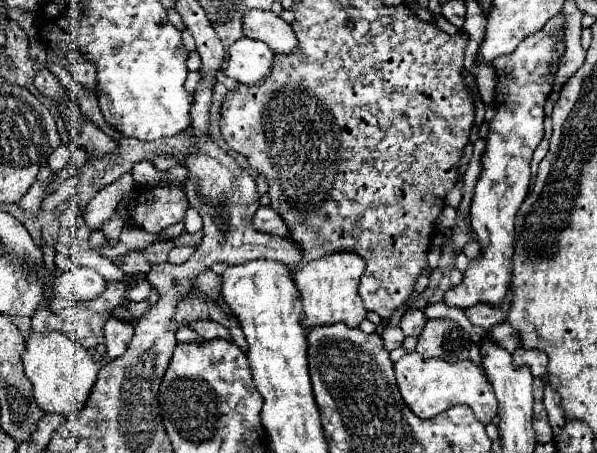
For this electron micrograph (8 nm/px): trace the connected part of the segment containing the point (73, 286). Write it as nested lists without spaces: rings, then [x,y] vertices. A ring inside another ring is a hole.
[[[75,267],[55,277],[55,297],[69,301],[95,299],[105,289],[105,279],[89,267]]]

